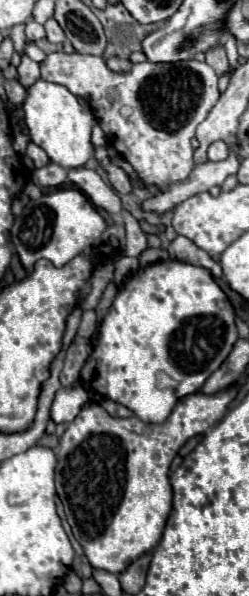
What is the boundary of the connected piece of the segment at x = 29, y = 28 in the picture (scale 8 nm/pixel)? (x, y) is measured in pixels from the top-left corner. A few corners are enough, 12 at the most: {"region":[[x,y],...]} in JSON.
{"region":[[34,19],[26,23],[26,37],[38,41],[46,37],[44,25]]}

